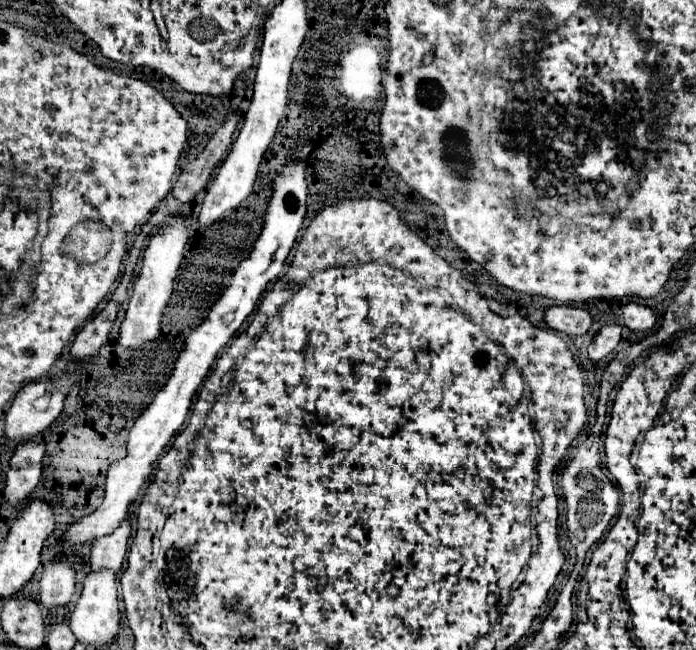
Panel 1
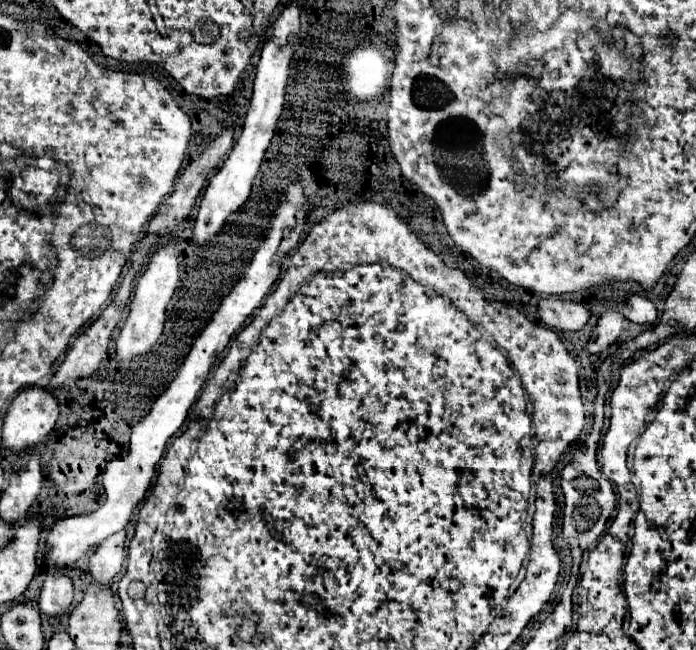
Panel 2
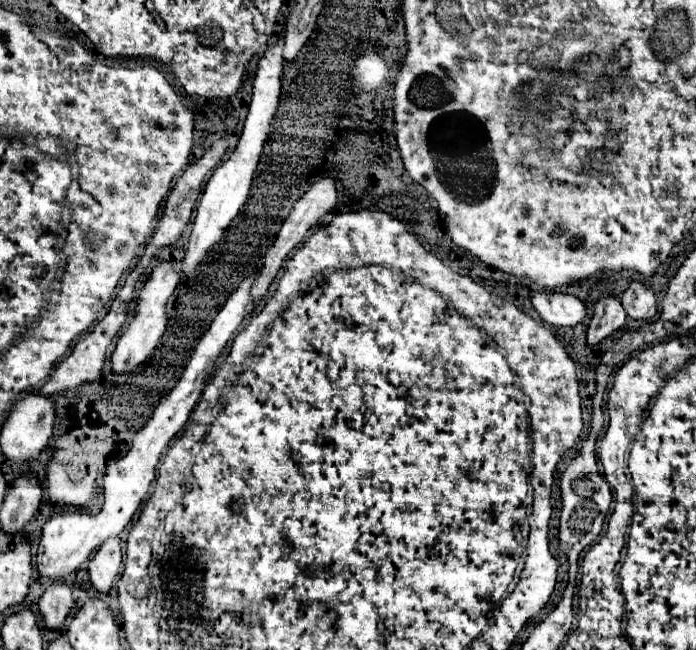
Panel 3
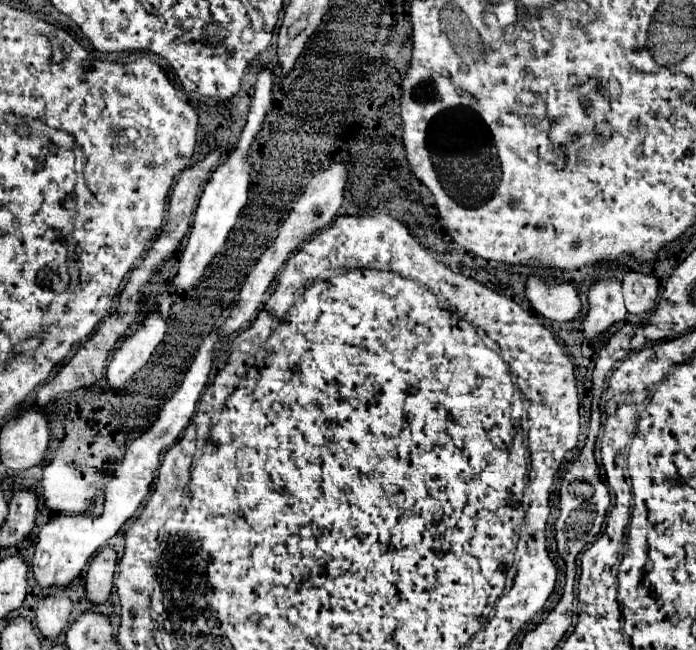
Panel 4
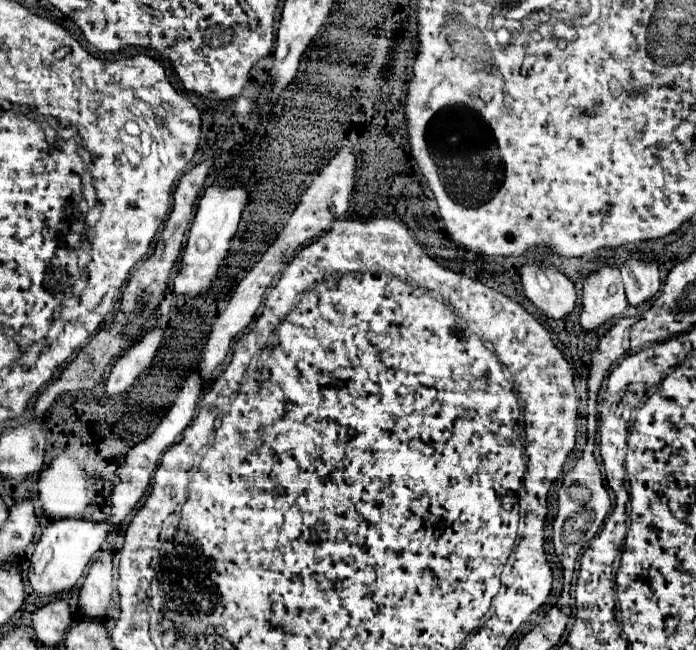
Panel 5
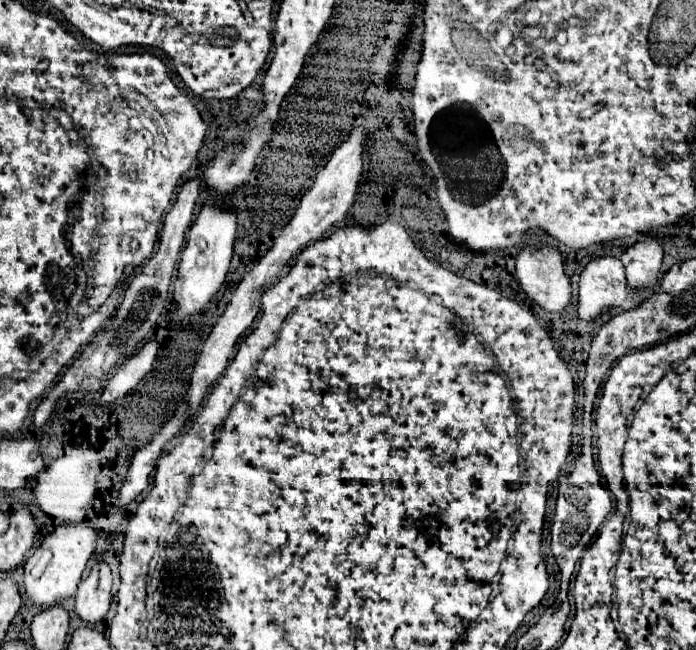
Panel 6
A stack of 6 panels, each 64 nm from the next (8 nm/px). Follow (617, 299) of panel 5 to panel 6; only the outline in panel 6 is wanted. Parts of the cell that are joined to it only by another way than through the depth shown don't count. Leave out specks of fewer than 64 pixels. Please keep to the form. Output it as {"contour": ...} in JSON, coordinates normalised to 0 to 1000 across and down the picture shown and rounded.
{"contour":[[[885,394],[853,397],[833,422],[830,486],[836,492],[853,492],[868,477],[894,471],[899,449],[894,400]]]}

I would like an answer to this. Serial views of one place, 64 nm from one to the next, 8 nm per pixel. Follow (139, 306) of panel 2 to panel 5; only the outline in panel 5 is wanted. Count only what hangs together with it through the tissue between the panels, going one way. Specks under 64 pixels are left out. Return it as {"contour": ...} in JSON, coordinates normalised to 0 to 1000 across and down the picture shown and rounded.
{"contour":[[[221,505],[210,511],[187,538],[181,538],[170,557],[164,560],[155,585],[152,585],[152,609],[167,609],[170,603],[181,603],[193,585],[218,560],[218,548],[224,548],[224,535],[233,526],[233,508]]]}

